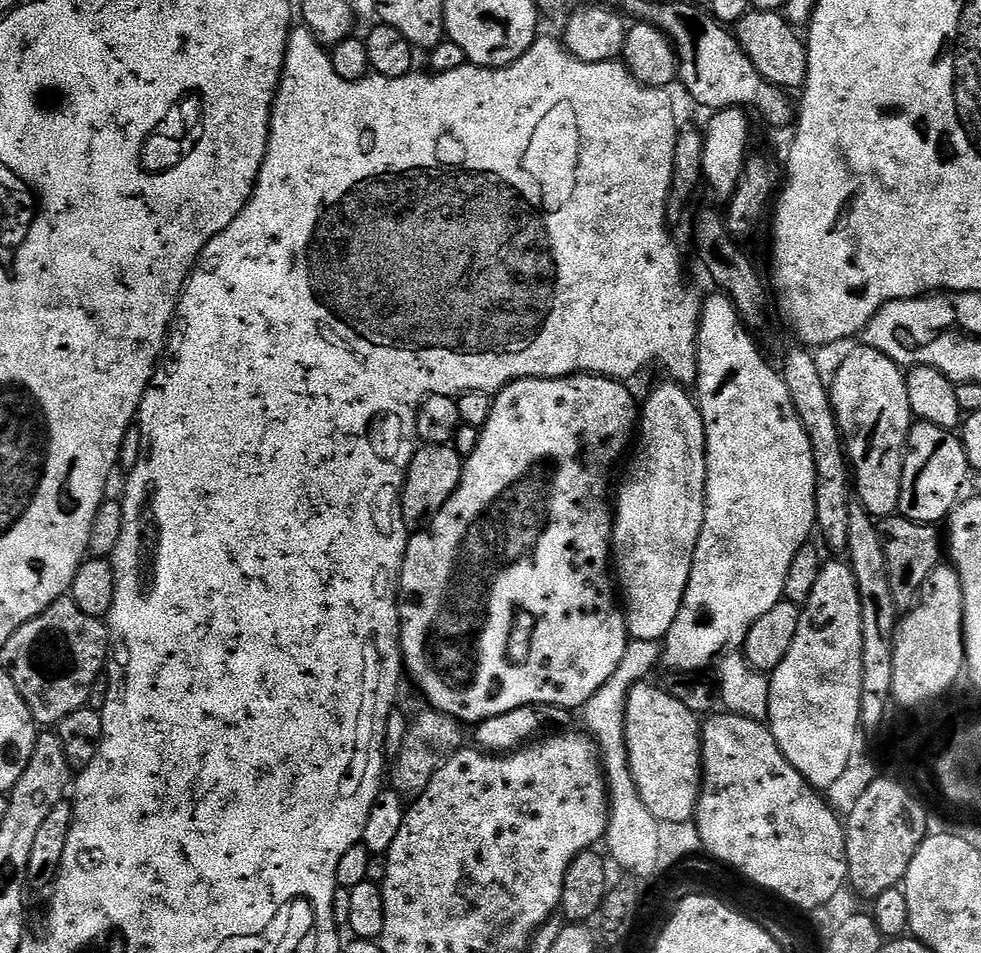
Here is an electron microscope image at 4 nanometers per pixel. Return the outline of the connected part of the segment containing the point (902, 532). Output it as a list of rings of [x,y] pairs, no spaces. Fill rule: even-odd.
[[[893,514],[879,521],[880,537],[886,550],[886,566],[890,574],[890,594],[894,594],[897,613],[907,614],[916,606],[920,591],[930,574],[942,560],[942,536],[931,524],[919,524],[905,516]]]

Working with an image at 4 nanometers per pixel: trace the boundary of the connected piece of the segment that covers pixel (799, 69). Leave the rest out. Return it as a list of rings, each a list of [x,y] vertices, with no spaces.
[[[760,9],[746,12],[734,28],[734,35],[742,45],[745,54],[750,58],[763,77],[772,84],[786,90],[801,89],[808,76],[808,52],[805,41],[780,16],[781,13],[762,11]]]

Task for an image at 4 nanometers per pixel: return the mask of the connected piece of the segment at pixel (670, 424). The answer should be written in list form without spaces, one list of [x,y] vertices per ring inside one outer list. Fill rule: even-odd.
[[[677,382],[660,384],[648,396],[648,401],[643,401],[642,411],[638,416],[638,444],[640,452],[633,451],[632,465],[628,468],[628,481],[620,488],[620,493],[614,496],[614,519],[612,521],[612,560],[614,572],[618,577],[618,588],[626,601],[626,619],[628,634],[636,642],[660,642],[668,635],[670,626],[674,626],[674,618],[678,618],[678,610],[684,601],[686,586],[690,582],[690,570],[694,562],[694,554],[698,546],[698,538],[702,534],[704,525],[704,495],[706,494],[706,434],[704,433],[704,419],[700,413],[700,405],[696,397],[685,385]]]

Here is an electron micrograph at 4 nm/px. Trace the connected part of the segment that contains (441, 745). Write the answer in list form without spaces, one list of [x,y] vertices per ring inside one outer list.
[[[427,710],[421,716],[412,720],[404,741],[400,744],[400,753],[396,761],[390,764],[390,780],[392,776],[391,791],[405,798],[415,798],[423,794],[426,786],[430,786],[430,778],[445,764],[450,757],[465,747],[464,732],[465,725],[452,716],[447,716],[435,710]]]

